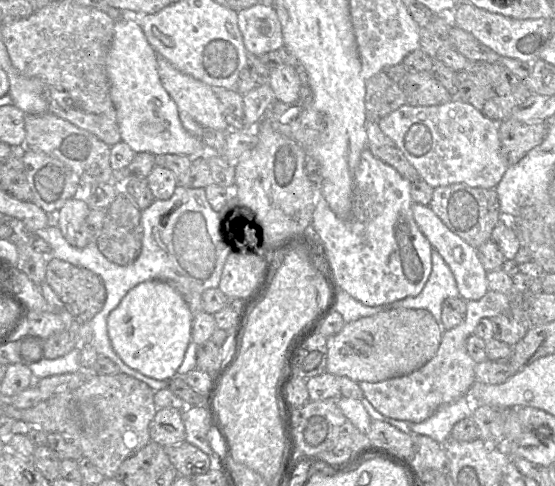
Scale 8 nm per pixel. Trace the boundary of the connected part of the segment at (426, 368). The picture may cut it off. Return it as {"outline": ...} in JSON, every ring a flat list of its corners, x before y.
{"outline":[[488,290,479,300,466,301,466,316,456,327,445,330,435,356,418,370,401,377,380,382,359,382,359,386,372,406,382,415,411,423,428,419,440,406,466,396,475,380,476,362,466,349,467,339,475,332,482,318,493,318,509,310,512,295]]}

